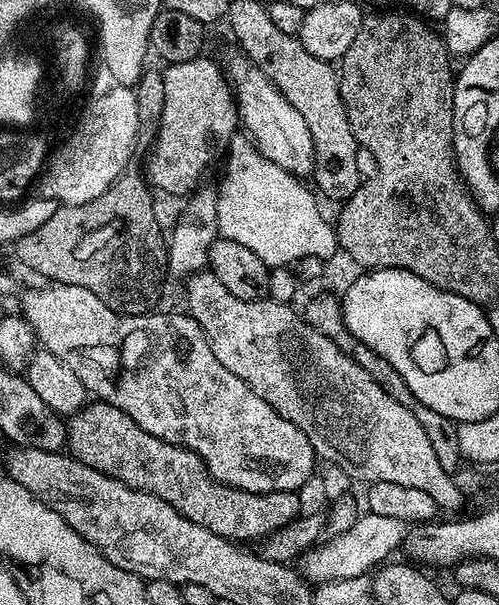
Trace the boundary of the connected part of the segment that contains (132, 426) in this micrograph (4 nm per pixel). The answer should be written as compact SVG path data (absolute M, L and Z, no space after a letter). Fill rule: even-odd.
M88 401L76 414L70 415L65 423L65 446L72 458L81 460L81 464L89 464L89 468L97 468L97 472L105 472L107 476L121 480L121 484L129 484L129 488L149 492L165 500L165 504L173 504L173 508L177 508L181 516L193 520L193 524L201 524L201 528L209 528L209 532L217 532L217 536L236 544L251 544L247 542L262 540L300 515L298 493L290 490L271 490L268 494L258 494L227 486L211 475L201 456L197 456L192 450L186 450L183 446L157 440L157 436L149 436L149 432L145 432L145 428L141 428L137 420L133 420L121 408L108 402Z

